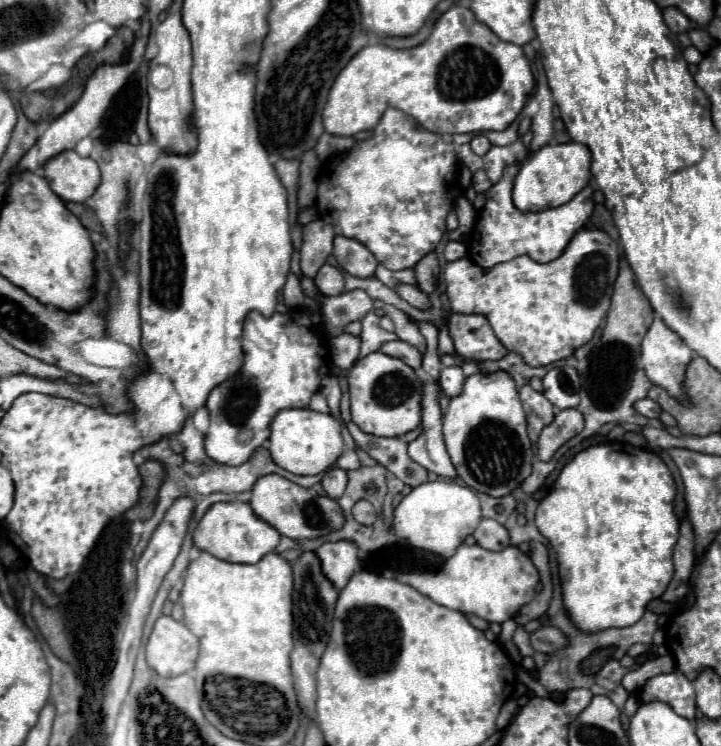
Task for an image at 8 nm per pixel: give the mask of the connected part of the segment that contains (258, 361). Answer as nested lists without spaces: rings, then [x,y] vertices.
[[[250,312],[244,320],[242,348],[246,350],[246,368],[242,366],[230,380],[216,386],[206,402],[210,430],[206,434],[206,454],[226,466],[244,464],[270,434],[270,422],[284,408],[308,408],[322,376],[330,372],[330,354],[310,332],[312,320],[286,312],[270,318]]]

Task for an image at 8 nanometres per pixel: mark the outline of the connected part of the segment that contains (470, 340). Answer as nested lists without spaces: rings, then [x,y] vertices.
[[[452,314],[450,336],[456,352],[472,362],[500,360],[508,354],[504,344],[494,336],[486,316],[482,314]]]

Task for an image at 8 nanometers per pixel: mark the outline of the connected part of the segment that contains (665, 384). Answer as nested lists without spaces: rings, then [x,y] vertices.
[[[654,318],[642,342],[640,366],[646,370],[652,384],[668,390],[670,396],[682,398],[682,382],[686,364],[692,360],[692,350],[684,340],[666,328],[662,318]]]

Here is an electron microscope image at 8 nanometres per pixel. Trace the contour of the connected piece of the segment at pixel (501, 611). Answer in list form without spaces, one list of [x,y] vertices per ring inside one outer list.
[[[460,546],[458,552],[446,560],[446,566],[440,572],[412,572],[396,574],[404,584],[414,586],[418,592],[442,604],[446,608],[476,614],[488,622],[502,624],[508,618],[514,618],[516,612],[536,596],[536,584],[540,582],[538,570],[532,564],[530,556],[518,550],[518,546],[506,546],[500,552],[484,550],[482,546]]]

